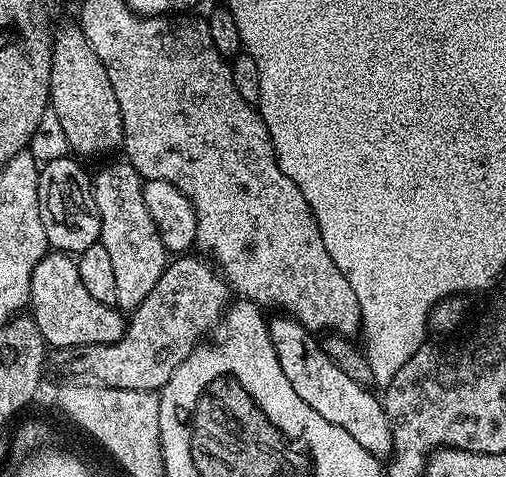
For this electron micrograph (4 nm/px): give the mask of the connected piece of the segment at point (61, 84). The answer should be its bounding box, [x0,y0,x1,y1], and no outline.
[48,26,123,157]

